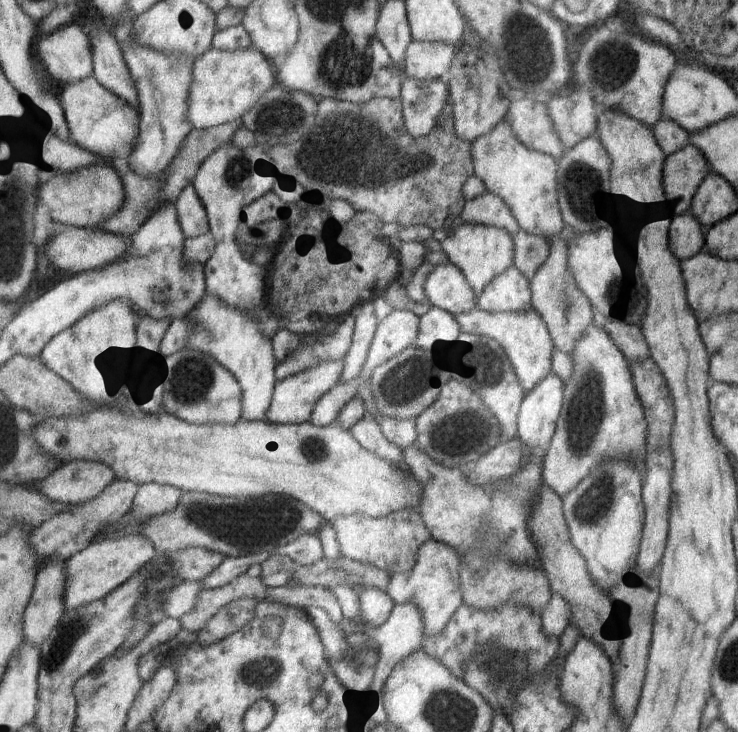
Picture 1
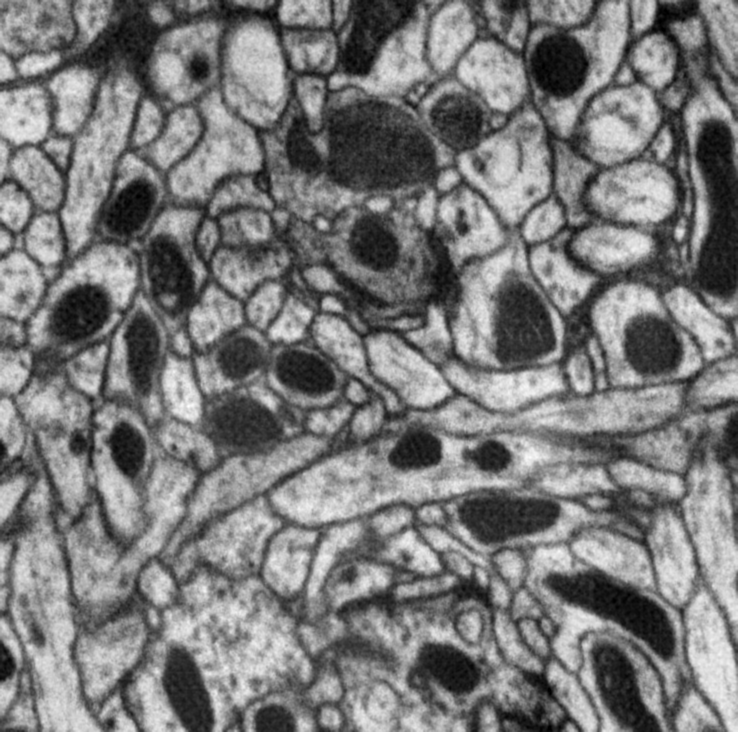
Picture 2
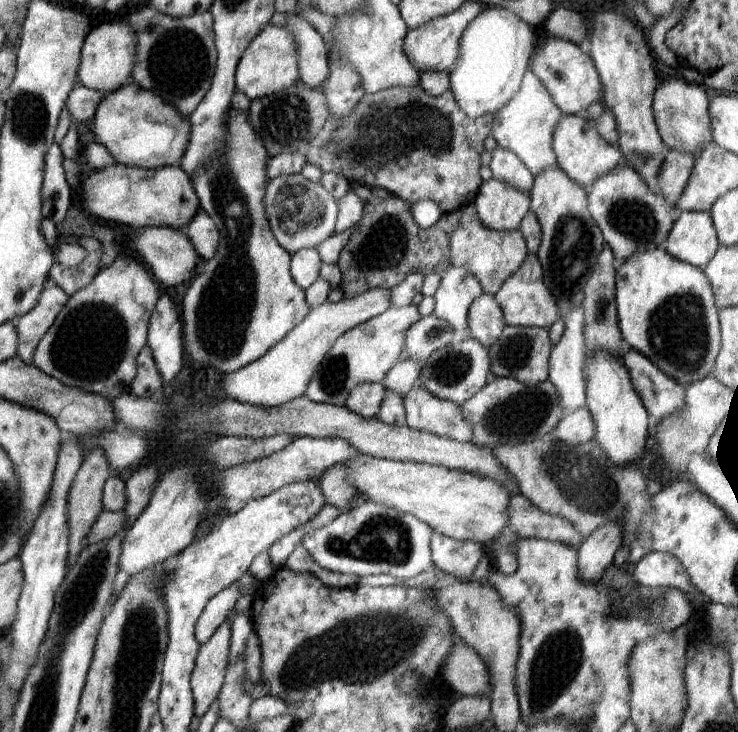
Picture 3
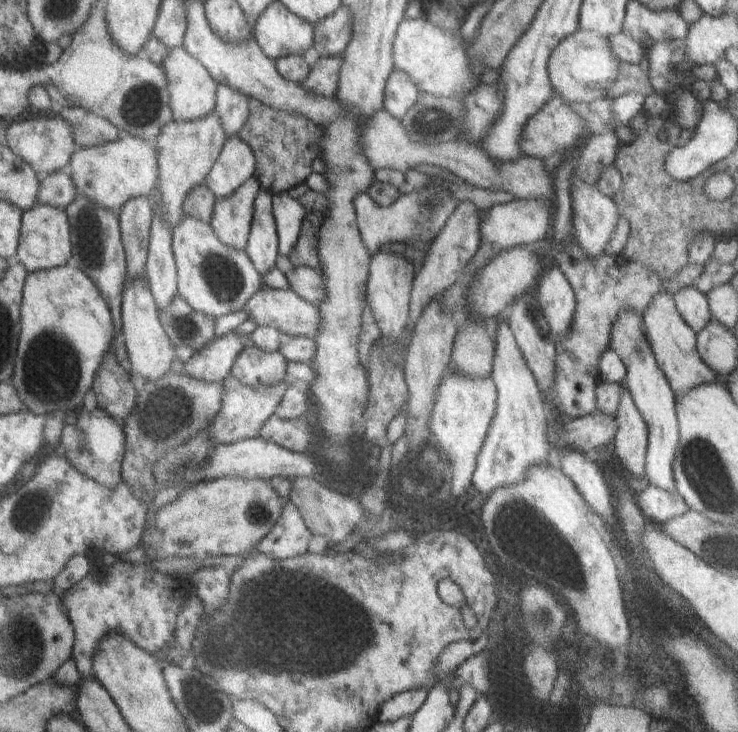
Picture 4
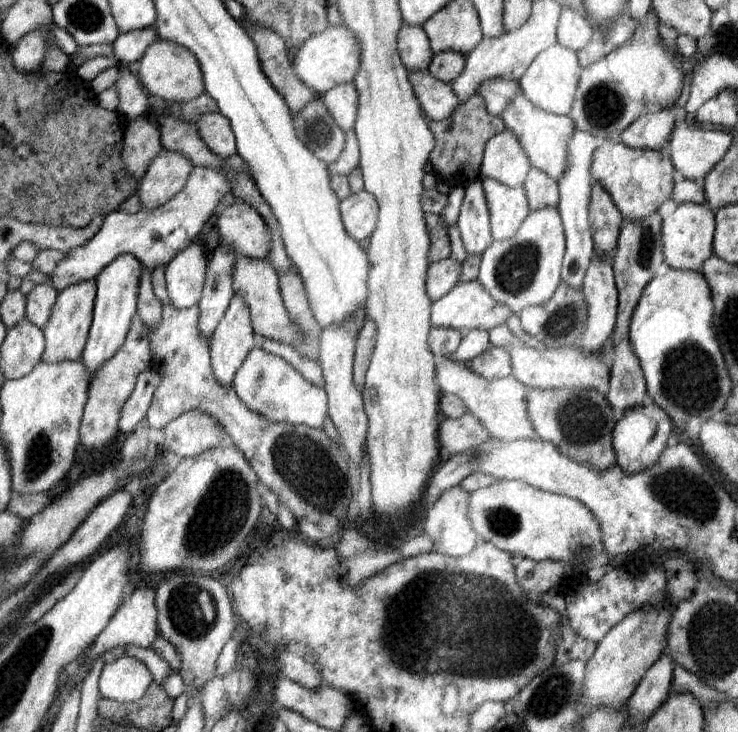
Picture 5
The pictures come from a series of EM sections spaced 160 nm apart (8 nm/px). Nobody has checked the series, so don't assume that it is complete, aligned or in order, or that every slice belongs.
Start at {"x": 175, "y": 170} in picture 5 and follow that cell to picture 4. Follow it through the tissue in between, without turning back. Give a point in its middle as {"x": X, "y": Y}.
{"x": 594, "y": 217}

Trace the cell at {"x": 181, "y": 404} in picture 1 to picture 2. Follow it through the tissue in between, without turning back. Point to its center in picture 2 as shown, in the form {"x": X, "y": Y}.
{"x": 505, "y": 392}

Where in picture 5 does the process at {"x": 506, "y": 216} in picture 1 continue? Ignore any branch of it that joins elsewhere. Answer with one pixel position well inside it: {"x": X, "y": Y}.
{"x": 499, "y": 94}

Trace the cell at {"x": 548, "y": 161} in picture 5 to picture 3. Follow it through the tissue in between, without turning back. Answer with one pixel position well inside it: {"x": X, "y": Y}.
{"x": 572, "y": 242}

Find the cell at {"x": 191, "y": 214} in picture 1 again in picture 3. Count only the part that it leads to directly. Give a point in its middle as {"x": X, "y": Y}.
{"x": 203, "y": 232}

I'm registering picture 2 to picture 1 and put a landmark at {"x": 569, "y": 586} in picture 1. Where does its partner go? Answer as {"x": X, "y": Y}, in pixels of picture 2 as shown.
{"x": 168, "y": 586}

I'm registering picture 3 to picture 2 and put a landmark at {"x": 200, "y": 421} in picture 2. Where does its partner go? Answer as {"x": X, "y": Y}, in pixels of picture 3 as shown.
{"x": 537, "y": 421}

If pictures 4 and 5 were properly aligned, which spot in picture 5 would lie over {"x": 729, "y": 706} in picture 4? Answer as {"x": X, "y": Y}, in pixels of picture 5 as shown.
{"x": 8, "y": 706}

